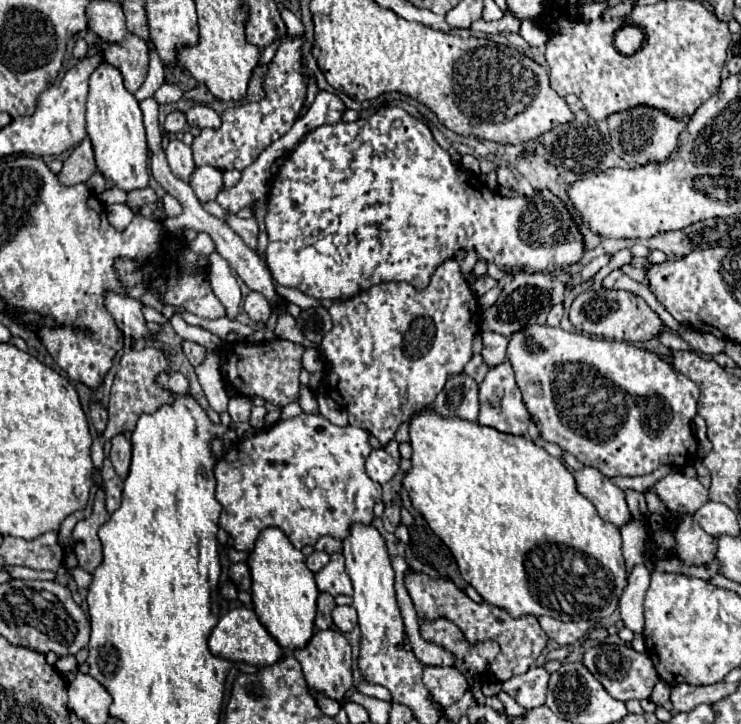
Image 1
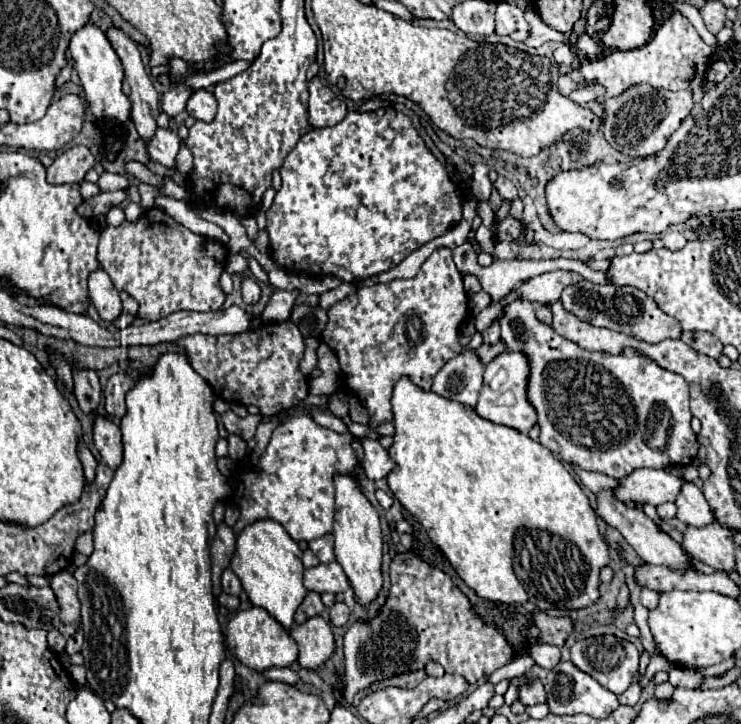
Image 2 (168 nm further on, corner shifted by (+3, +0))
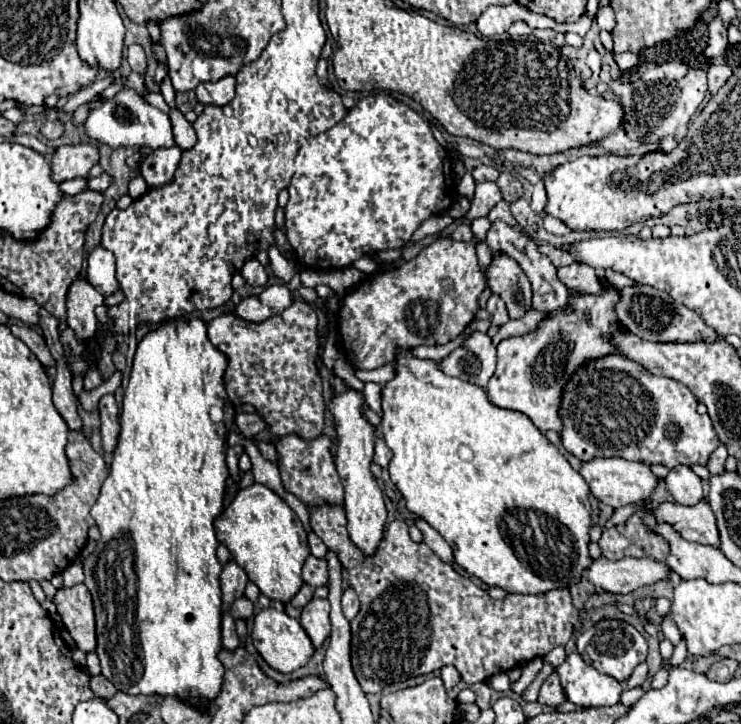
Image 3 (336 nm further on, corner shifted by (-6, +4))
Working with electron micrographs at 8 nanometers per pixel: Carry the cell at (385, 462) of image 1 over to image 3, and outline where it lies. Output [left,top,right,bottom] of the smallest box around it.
[374,438,392,468]

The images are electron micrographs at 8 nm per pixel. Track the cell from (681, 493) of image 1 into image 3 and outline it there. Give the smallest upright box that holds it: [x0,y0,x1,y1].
[580,458,658,508]

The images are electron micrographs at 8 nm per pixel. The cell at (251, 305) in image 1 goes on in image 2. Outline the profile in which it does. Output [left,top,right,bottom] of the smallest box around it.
[241,278,261,304]

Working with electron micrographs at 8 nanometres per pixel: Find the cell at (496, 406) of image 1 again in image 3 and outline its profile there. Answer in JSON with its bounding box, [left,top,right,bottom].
[486,278,622,432]

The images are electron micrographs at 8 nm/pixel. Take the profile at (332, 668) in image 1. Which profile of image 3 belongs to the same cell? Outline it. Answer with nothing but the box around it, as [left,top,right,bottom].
[300,598,330,648]

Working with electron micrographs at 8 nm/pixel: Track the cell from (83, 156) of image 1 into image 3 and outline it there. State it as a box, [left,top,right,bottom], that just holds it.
[52,144,98,184]

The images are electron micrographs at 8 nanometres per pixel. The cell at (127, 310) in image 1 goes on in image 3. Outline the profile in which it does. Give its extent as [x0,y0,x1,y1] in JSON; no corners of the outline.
[86,246,118,294]

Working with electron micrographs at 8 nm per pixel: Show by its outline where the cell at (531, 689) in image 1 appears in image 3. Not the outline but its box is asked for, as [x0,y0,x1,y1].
[538,672,566,708]

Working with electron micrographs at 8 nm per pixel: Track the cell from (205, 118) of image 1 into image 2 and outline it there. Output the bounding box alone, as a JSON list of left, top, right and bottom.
[187,90,217,122]

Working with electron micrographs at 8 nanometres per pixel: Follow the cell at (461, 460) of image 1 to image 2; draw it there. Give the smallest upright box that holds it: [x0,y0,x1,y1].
[387,378,613,612]

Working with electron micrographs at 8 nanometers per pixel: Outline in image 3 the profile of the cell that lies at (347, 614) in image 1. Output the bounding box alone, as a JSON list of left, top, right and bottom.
[342,588,360,620]

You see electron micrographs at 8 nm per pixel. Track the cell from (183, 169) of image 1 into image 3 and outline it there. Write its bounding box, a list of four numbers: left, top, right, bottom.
[84,88,174,150]

